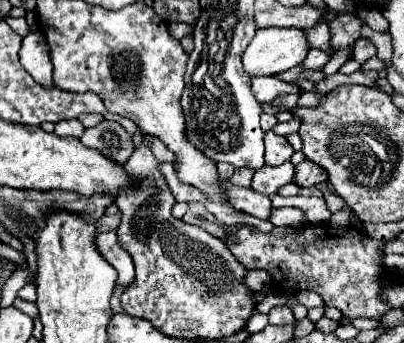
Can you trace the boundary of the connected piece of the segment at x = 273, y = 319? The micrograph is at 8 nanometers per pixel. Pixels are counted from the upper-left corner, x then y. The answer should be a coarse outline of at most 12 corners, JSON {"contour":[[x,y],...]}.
{"contour":[[286,305],[268,313],[272,325],[294,323],[294,315]]}

